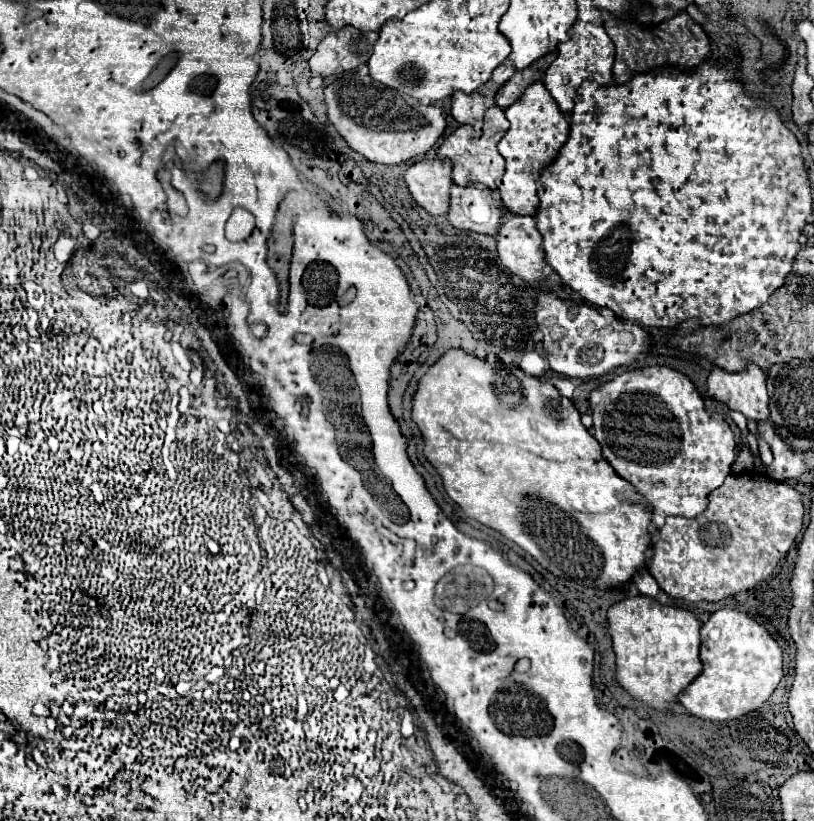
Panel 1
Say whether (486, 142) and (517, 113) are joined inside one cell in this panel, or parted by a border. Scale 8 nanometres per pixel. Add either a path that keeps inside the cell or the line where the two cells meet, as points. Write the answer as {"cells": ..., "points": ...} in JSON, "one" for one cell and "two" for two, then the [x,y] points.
{"cells":"two","points":[[497,188],[496,182],[505,172],[505,160],[498,152],[497,145],[509,130],[509,122],[504,114],[504,109]]}

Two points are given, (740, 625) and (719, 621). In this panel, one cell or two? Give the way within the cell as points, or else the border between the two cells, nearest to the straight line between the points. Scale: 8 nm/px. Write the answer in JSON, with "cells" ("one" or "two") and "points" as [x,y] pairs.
{"cells":"one","points":[[729,619]]}

